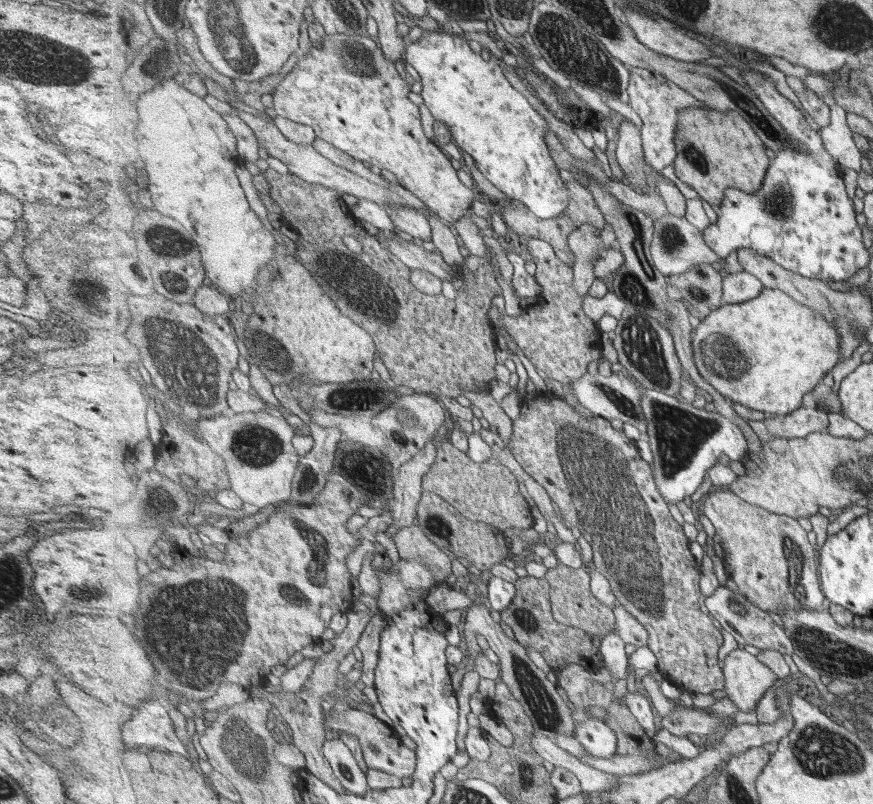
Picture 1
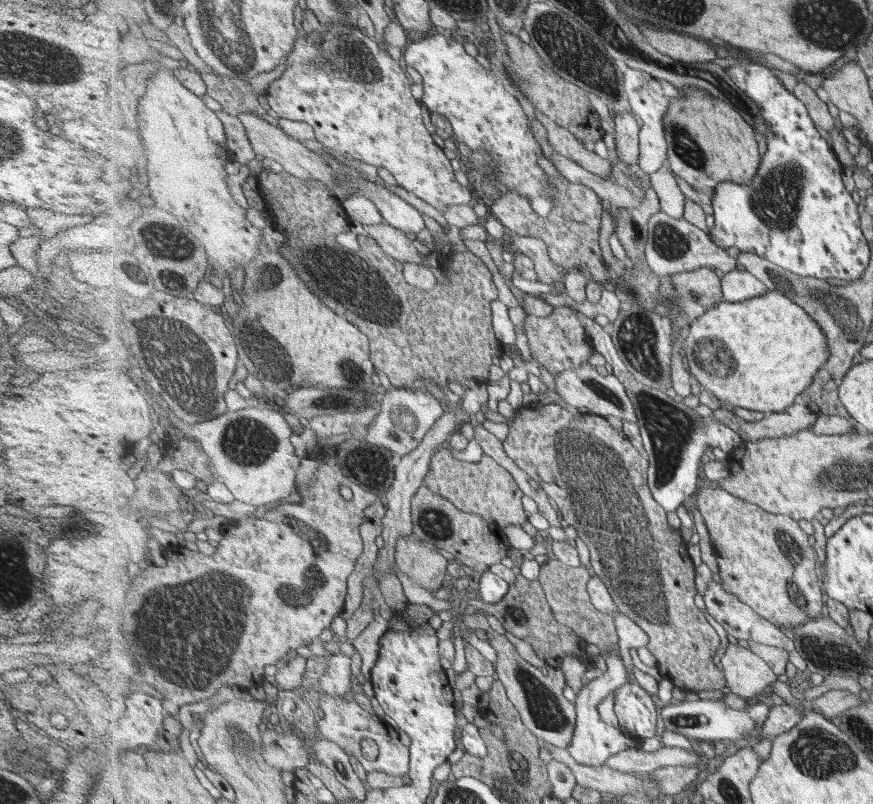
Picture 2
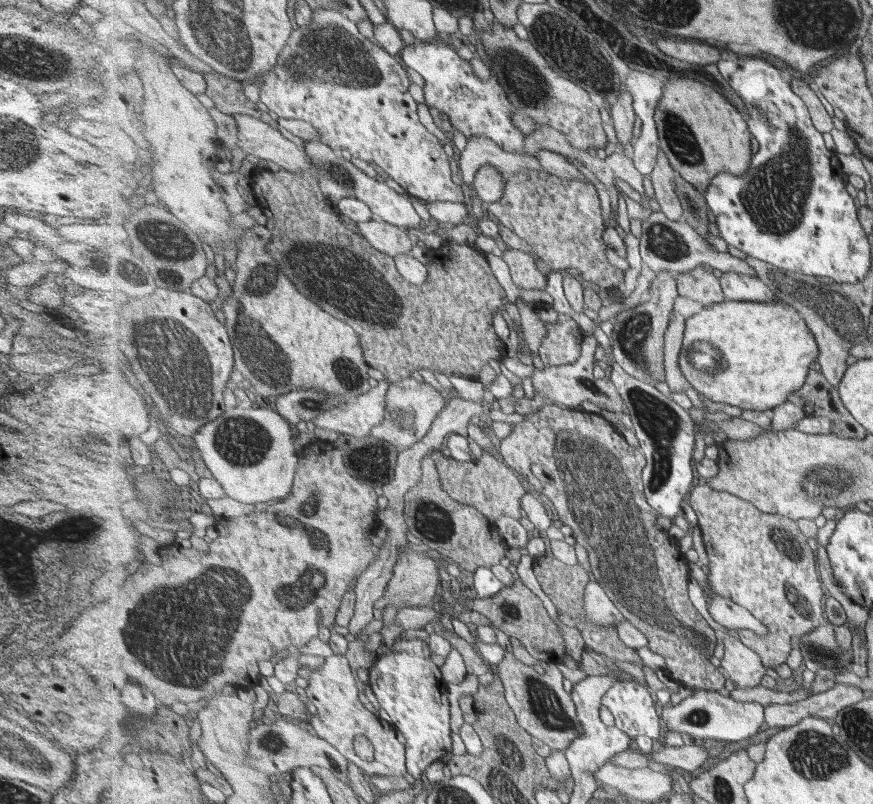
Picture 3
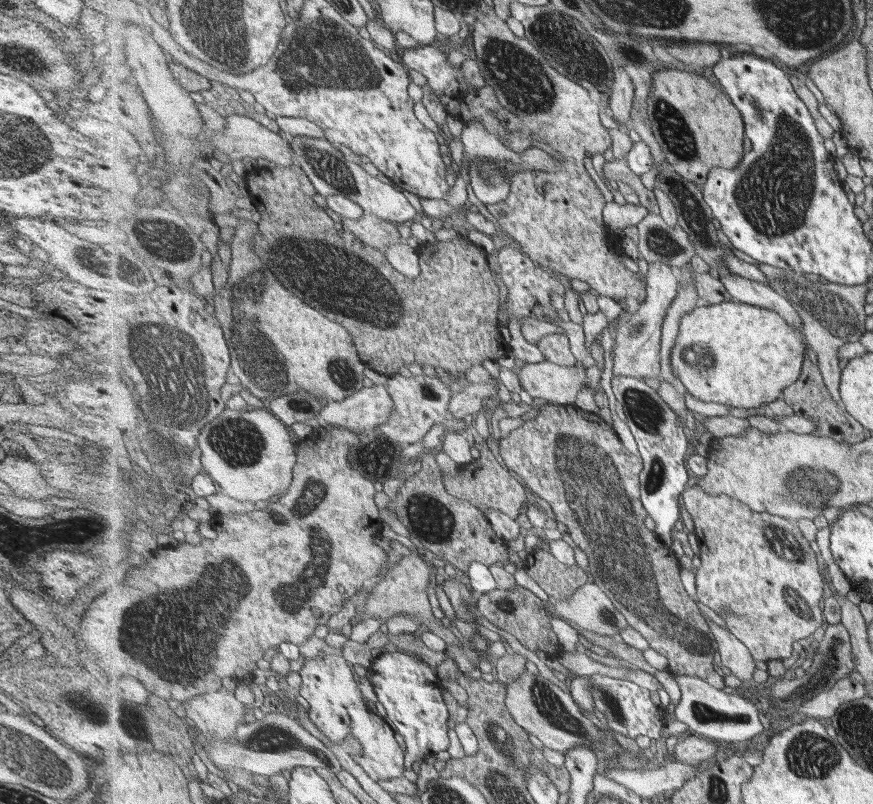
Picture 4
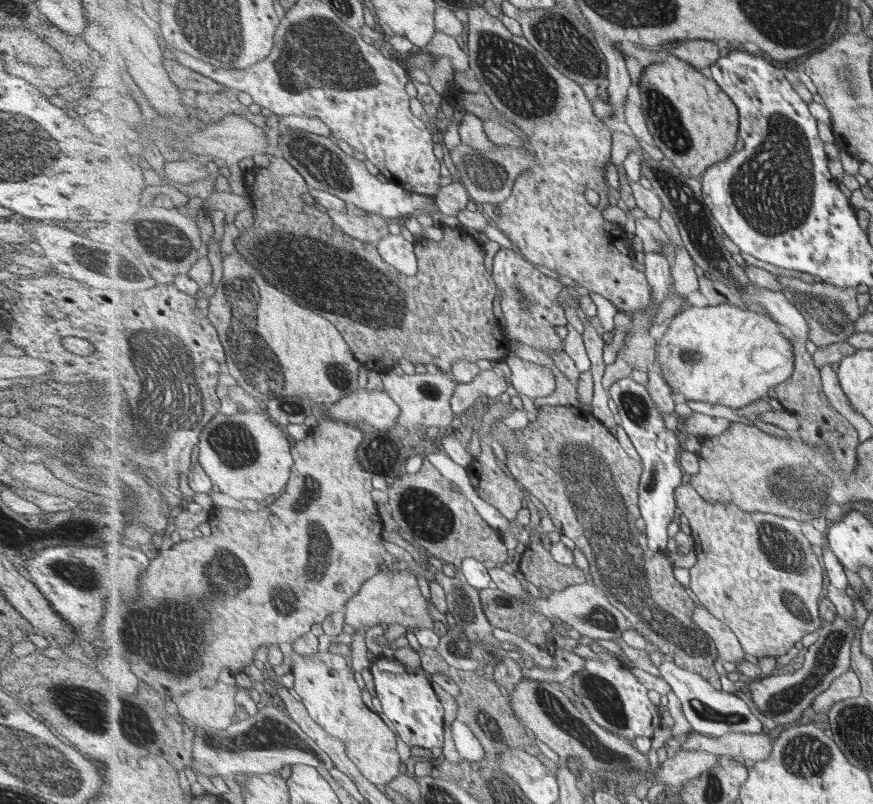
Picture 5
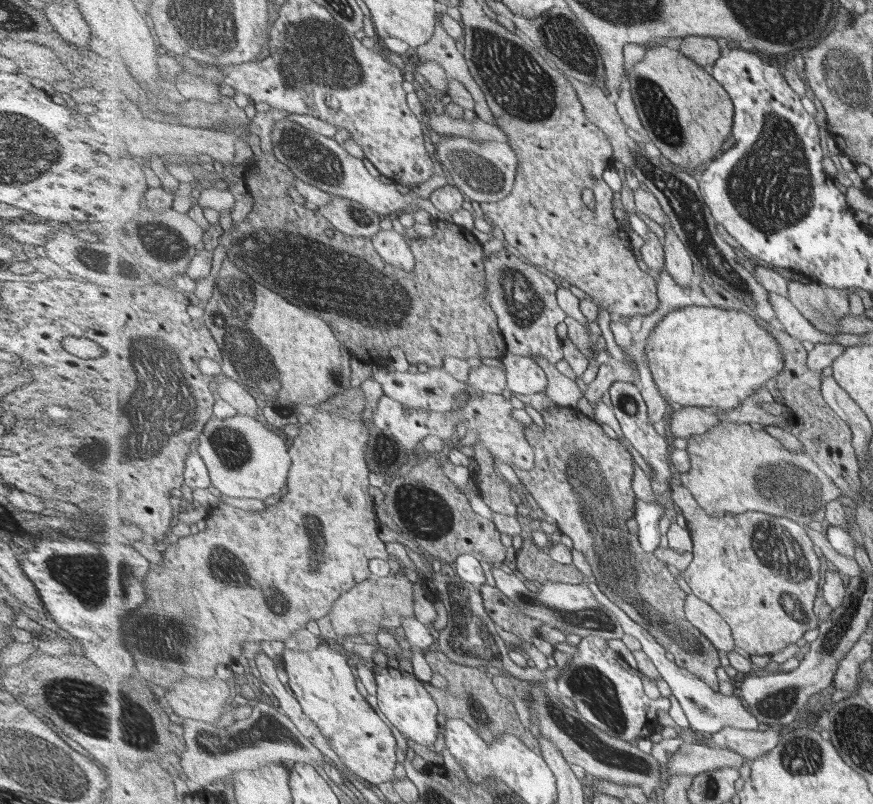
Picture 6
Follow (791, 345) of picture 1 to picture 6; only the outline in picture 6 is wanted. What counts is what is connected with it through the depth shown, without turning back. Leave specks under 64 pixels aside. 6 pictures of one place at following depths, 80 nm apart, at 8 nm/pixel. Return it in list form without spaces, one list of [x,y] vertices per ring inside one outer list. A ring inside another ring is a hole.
[[[686,306],[668,314],[648,337],[644,342],[647,365],[660,396],[671,408],[729,411],[785,370],[777,338],[746,311]]]

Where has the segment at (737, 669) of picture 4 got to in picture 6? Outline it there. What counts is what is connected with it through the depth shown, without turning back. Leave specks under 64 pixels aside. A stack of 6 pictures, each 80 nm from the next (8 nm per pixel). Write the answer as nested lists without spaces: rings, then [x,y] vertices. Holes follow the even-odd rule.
[[[689,593],[685,600],[685,618],[695,628],[708,636],[710,641],[723,652],[735,650],[736,638],[731,632],[731,626],[709,603],[697,598],[696,594]]]

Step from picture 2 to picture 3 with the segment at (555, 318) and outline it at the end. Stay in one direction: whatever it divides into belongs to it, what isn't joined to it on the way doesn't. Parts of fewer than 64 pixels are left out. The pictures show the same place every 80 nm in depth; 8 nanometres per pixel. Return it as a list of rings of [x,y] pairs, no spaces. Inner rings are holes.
[[[559,314],[556,323],[546,323],[548,336],[539,347],[539,358],[545,366],[574,364],[582,356],[583,343],[577,340],[579,324],[567,314]]]

